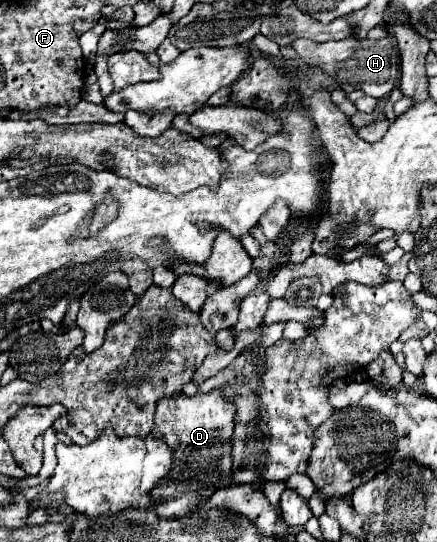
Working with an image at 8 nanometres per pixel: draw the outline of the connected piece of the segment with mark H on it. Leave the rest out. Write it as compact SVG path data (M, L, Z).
M388 34L382 40L356 40L346 38L342 42L312 42L312 40L294 40L290 44L302 60L306 60L312 66L324 68L344 92L362 90L368 96L384 98L388 92L392 92L398 86L400 78L400 50L396 48L396 40L392 34Z

